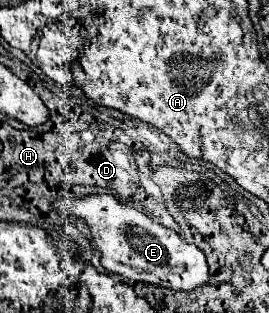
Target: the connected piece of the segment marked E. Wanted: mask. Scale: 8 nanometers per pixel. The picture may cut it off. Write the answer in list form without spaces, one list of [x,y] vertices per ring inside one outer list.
[[[84,195],[72,199],[54,199],[54,211],[64,217],[82,219],[94,237],[104,269],[132,281],[146,281],[174,291],[186,291],[208,281],[204,253],[186,243],[176,231],[166,229],[144,213],[120,203],[114,195]]]

